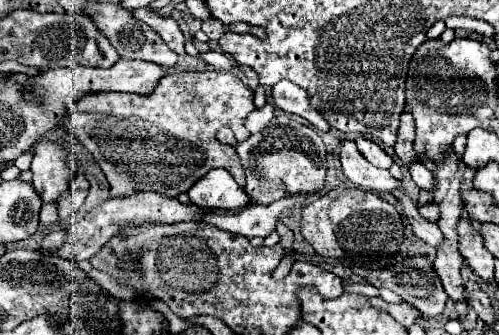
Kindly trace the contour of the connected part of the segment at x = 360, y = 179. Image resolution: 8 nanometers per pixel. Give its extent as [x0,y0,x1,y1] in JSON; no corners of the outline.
[339,140,401,192]

